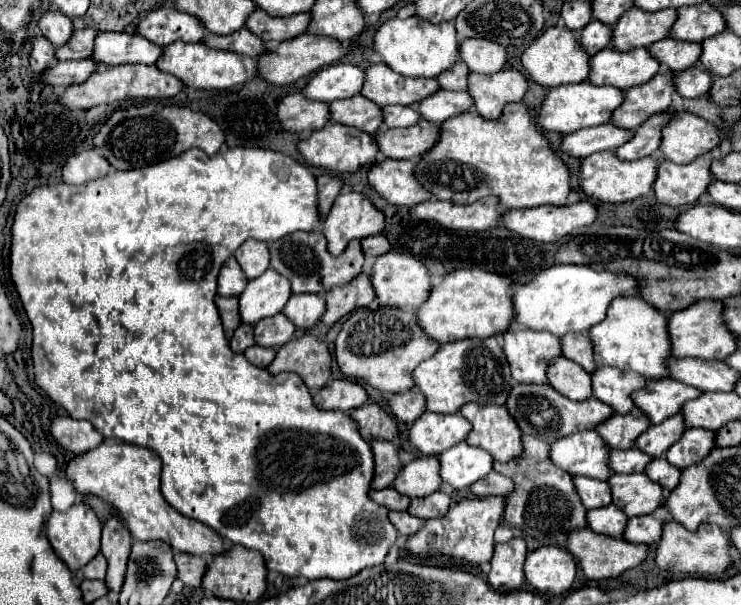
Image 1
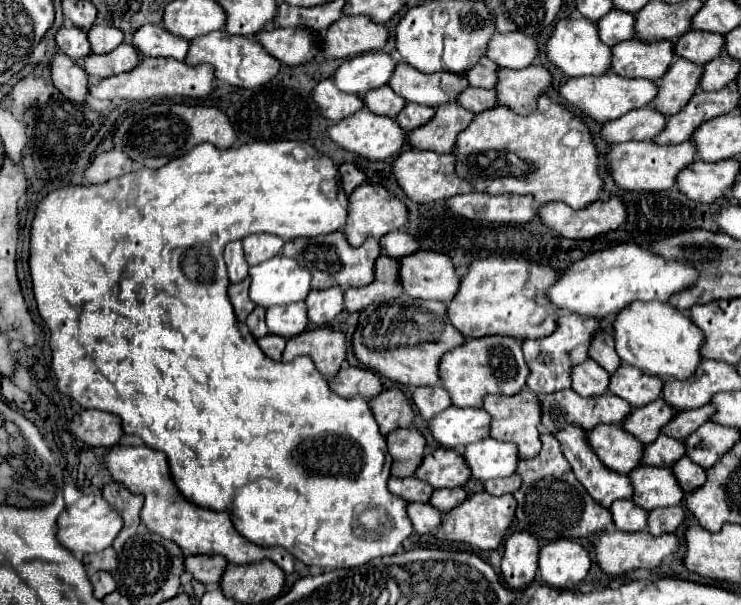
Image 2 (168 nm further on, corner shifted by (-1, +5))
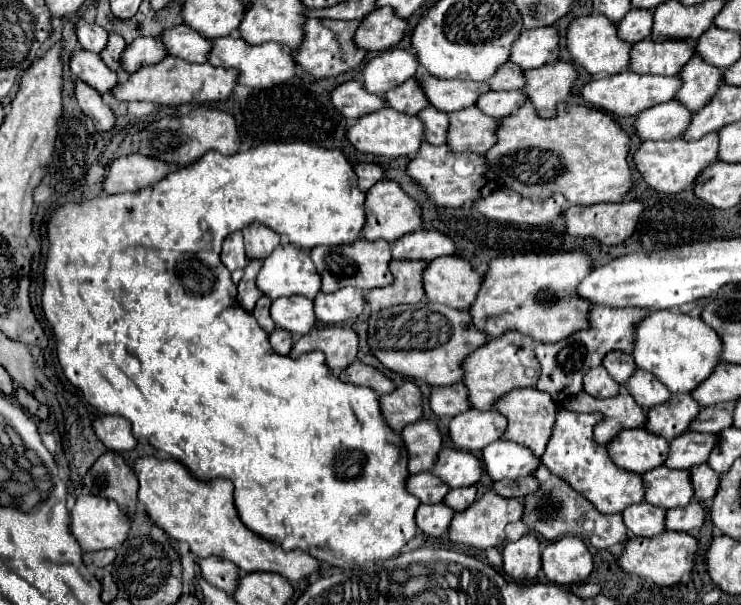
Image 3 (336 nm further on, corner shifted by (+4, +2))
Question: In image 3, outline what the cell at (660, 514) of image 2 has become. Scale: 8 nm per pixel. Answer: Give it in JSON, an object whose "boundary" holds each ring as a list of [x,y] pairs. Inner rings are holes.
{"boundary":[[[693,499],[687,507],[669,509],[665,515],[665,529],[667,531],[697,531],[703,525],[705,509],[703,505]]]}

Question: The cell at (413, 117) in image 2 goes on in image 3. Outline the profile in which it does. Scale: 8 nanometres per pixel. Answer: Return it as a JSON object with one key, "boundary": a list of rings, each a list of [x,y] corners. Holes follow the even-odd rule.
{"boundary":[[[425,107],[417,117],[423,121],[423,141],[431,145],[443,145],[447,137],[447,127],[449,127],[449,117],[443,111],[437,111],[433,107]]]}

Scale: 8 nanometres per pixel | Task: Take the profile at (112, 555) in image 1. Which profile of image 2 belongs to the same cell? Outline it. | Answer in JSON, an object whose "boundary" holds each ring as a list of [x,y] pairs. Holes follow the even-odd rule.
{"boundary":[[[110,482],[102,488],[102,496],[104,500],[122,514],[124,518],[124,528],[118,534],[118,538],[114,540],[114,550],[118,552],[124,542],[136,534],[136,528],[140,524],[140,510],[142,510],[142,502],[144,498],[140,494],[132,494],[130,490],[126,490],[124,486],[120,486],[120,482]]]}

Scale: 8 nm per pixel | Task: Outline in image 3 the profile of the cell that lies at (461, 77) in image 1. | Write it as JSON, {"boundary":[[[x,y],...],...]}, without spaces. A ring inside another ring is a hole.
{"boundary":[[[505,63],[501,65],[493,77],[487,79],[487,85],[493,89],[493,91],[511,91],[511,89],[521,89],[525,85],[525,79],[523,79],[523,71],[517,69],[517,65],[513,63]]]}

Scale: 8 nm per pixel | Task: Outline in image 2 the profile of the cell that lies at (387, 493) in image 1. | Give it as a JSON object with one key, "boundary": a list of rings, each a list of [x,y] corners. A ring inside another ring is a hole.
{"boundary":[[[414,476],[410,478],[390,478],[388,488],[392,494],[408,500],[408,502],[428,502],[434,488]]]}

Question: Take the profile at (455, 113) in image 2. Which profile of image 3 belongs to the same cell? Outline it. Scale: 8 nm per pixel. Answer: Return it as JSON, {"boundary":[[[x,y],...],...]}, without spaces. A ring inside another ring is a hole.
{"boundary":[[[477,107],[451,111],[447,147],[453,153],[485,153],[495,141],[497,119],[483,115]]]}

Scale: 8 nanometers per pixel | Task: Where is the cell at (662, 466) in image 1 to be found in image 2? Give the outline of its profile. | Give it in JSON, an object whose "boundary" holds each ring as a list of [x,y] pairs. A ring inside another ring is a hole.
{"boundary":[[[688,456],[678,460],[672,466],[672,472],[678,478],[684,492],[694,492],[706,482],[706,470],[702,466],[698,466],[698,464],[694,464]]]}

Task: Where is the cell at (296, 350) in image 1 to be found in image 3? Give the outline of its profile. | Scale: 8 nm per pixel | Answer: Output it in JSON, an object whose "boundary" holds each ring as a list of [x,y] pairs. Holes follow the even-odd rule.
{"boundary":[[[319,327],[303,335],[301,339],[297,339],[293,343],[289,357],[297,359],[307,351],[323,351],[329,369],[341,371],[355,361],[357,349],[359,349],[359,343],[357,343],[357,333],[353,329]]]}

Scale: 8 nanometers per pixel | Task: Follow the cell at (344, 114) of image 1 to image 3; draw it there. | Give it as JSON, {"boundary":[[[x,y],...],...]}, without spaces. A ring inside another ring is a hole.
{"boundary":[[[409,79],[409,81],[389,89],[385,93],[385,103],[387,103],[387,107],[391,107],[395,111],[401,111],[405,115],[417,115],[421,109],[429,107],[429,101],[421,93],[415,79]]]}

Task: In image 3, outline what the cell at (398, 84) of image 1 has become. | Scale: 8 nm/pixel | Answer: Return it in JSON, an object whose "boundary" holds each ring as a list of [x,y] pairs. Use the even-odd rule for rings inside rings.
{"boundary":[[[415,75],[419,87],[427,95],[429,103],[439,111],[459,111],[475,105],[477,97],[487,93],[487,83],[469,79],[437,79],[431,75]]]}

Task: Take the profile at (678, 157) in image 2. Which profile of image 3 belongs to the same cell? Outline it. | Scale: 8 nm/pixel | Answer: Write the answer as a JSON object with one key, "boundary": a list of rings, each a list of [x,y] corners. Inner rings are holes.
{"boundary":[[[707,133],[697,141],[645,141],[633,155],[635,169],[645,179],[645,183],[659,193],[679,193],[691,187],[695,177],[717,159],[717,133]]]}

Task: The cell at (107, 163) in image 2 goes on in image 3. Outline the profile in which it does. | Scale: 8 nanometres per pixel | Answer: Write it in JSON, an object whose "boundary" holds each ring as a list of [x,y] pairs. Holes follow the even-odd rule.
{"boundary":[[[137,153],[127,155],[127,157],[117,157],[107,169],[103,191],[105,193],[137,191],[165,177],[167,169],[169,169],[167,163],[153,161],[151,157],[143,157]]]}

